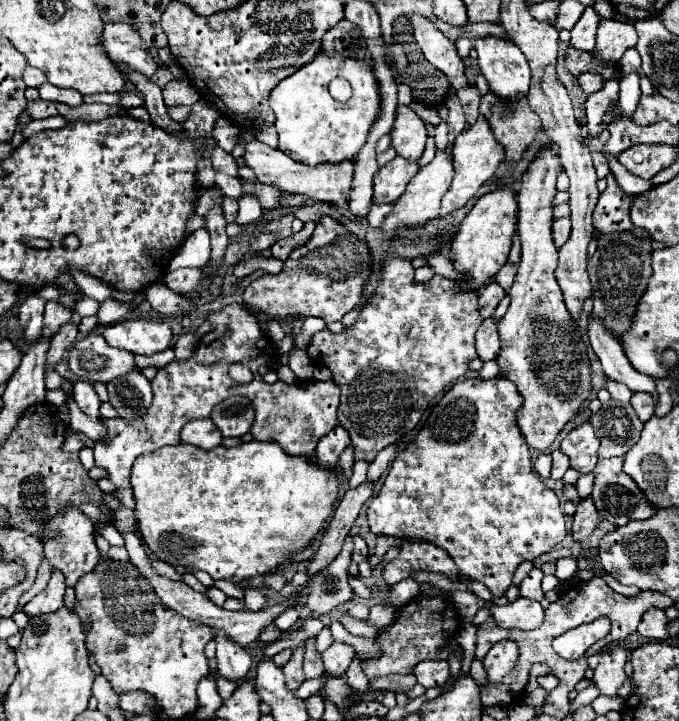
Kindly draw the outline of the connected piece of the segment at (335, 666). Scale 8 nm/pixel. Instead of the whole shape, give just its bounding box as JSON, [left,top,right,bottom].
[321,642,353,676]

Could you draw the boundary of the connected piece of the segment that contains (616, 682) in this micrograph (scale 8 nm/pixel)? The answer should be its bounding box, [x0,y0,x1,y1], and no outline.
[593,646,627,696]

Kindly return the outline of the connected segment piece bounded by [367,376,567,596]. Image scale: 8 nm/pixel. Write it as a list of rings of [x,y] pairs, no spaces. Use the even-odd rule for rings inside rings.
[[[475,376],[457,382],[435,404],[417,438],[391,464],[379,494],[367,508],[371,532],[399,540],[431,542],[447,550],[463,576],[485,584],[493,596],[503,596],[523,560],[535,560],[567,536],[559,498],[533,470],[529,446],[519,432],[517,412],[521,400],[515,384],[501,376],[491,380]]]

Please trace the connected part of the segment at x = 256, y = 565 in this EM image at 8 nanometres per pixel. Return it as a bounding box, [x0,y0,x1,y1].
[131,440,339,582]

